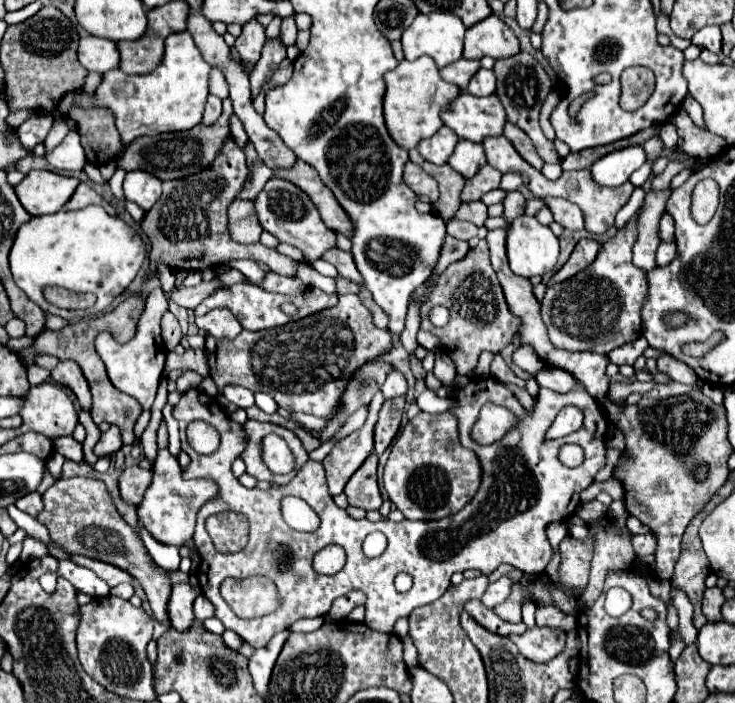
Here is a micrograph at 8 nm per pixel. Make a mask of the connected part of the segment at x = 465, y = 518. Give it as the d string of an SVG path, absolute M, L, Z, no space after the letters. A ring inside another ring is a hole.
M472 378L472 382L462 388L462 390L456 390L454 392L454 398L456 398L456 408L452 408L454 416L458 418L458 430L460 430L460 442L474 450L482 462L482 470L484 470L484 476L482 476L482 486L478 490L478 494L474 496L474 500L462 508L458 514L454 516L448 516L448 518L442 518L442 520L432 520L432 522L410 522L410 520L402 520L402 522L390 522L390 520L380 520L380 522L370 522L370 520L354 520L346 514L346 510L338 508L332 500L332 496L328 494L326 490L326 478L322 474L322 466L318 462L312 462L308 460L302 470L296 474L296 478L282 486L282 488L274 488L274 490L250 490L250 488L244 488L238 478L232 474L230 466L232 462L242 454L244 450L244 444L246 444L246 438L244 438L244 432L242 432L242 426L232 422L220 408L220 404L210 398L206 392L198 390L198 388L188 388L180 402L174 406L172 410L172 416L178 420L180 424L180 438L182 438L182 450L190 456L190 464L186 466L186 470L182 470L182 478L214 478L214 482L218 482L218 486L222 486L222 498L214 498L214 502L208 502L206 506L202 506L202 510L198 512L198 524L196 524L196 532L194 532L194 544L198 548L198 554L202 558L200 566L198 566L198 580L200 580L200 586L202 586L202 594L216 606L216 618L224 624L226 630L232 630L236 632L242 640L246 640L250 646L254 648L262 648L268 644L268 640L276 634L276 632L282 632L286 630L292 622L300 620L300 618L316 618L316 616L326 616L326 612L330 610L332 606L332 600L347 594L351 590L362 590L368 600L366 600L365 607L365 619L364 623L368 624L370 628L378 632L393 632L394 624L398 618L402 616L408 616L416 606L426 606L434 600L438 600L446 588L450 586L450 576L454 572L464 572L464 570L475 569L482 574L490 574L494 572L500 564L510 564L518 570L522 570L524 574L540 574L544 572L544 568L548 566L546 562L552 560L554 556L554 548L550 546L548 538L546 538L546 526L550 522L560 522L560 520L566 520L568 516L572 516L578 508L578 496L584 488L588 488L592 482L594 482L594 476L598 474L598 470L602 470L606 466L606 430L608 430L608 420L606 420L606 414L600 406L600 402L596 402L588 392L586 388L576 380L574 388L568 392L568 394L560 394L560 392L554 392L554 390L548 390L548 388L540 388L538 396L536 396L536 402L534 402L534 408L530 412L526 412L520 402L516 400L516 396L502 384L498 382L496 378ZM486 402L494 402L494 404L504 404L508 406L518 418L520 418L520 426L512 432L508 432L502 442L498 444L490 444L490 446L480 446L476 444L472 438L470 438L470 430L474 426L474 422L478 420L478 412L480 408L486 404ZM566 404L574 404L578 408L582 408L584 412L584 424L580 430L576 430L574 434L568 434L564 438L556 438L556 440L544 440L544 434L546 430L550 428L550 424L554 422L554 418L558 416L558 412L566 406ZM190 420L204 420L208 424L212 424L218 434L220 434L220 446L216 452L212 454L198 454L194 452L188 442L186 442L186 426L190 424ZM562 444L578 444L582 450L584 450L584 462L576 468L568 468L568 466L562 466L558 462L558 450ZM284 496L298 496L302 498L320 518L320 526L318 530L314 532L296 532L292 528L288 528L288 524L284 522L282 518L282 512L280 512L280 500ZM224 510L234 510L234 512L240 512L244 516L250 516L250 540L248 540L248 546L236 554L222 554L222 552L216 552L206 528L204 528L204 522L210 514L218 514L218 512L224 512ZM370 532L384 532L386 538L388 538L388 548L381 556L375 558L366 558L364 552L362 552L362 542L364 538L370 534ZM328 544L340 544L344 550L346 550L346 564L344 568L335 575L322 575L316 574L314 568L312 568L312 558L318 550L322 550L324 546ZM398 572L408 572L412 578L414 578L414 586L408 594L398 594L396 588L394 588L394 578L398 575ZM254 574L264 574L268 578L274 580L274 584L278 586L280 590L280 596L282 596L282 606L268 614L268 616L262 616L262 618L256 618L256 620L242 620L238 618L230 608L228 604L222 600L220 596L220 582L226 578L226 576L254 576Z

